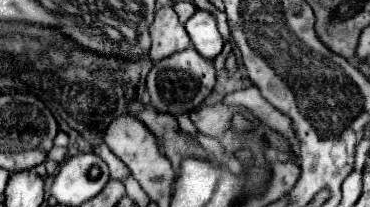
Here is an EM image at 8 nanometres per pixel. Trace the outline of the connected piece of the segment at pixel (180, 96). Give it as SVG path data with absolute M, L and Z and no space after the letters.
M187 47L185 51L173 53L171 57L165 57L157 63L153 63L153 69L147 75L147 93L151 99L151 107L159 113L169 115L187 115L193 109L197 109L205 97L211 93L215 85L215 67L209 59L201 57L195 47Z

